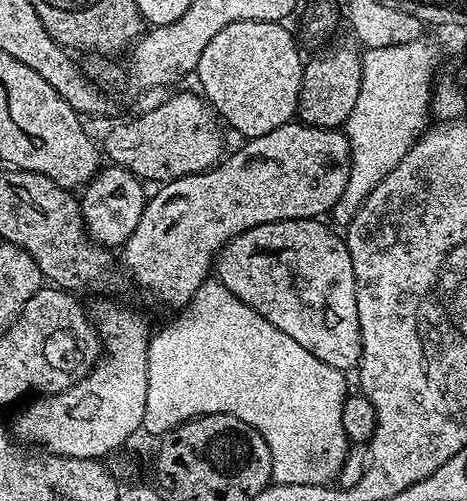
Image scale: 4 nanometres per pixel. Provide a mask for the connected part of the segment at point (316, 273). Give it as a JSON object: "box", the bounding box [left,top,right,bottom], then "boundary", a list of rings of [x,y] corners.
{"box":[215,219,361,371],"boundary":[[[287,219],[251,227],[237,237],[232,237],[222,247],[221,252],[215,258],[215,277],[216,280],[223,283],[223,287],[227,287],[227,291],[231,291],[231,295],[235,295],[243,303],[250,305],[256,313],[263,315],[263,319],[267,319],[267,323],[279,327],[279,331],[283,331],[283,335],[291,335],[291,339],[295,339],[295,343],[299,343],[299,347],[307,347],[307,351],[311,351],[311,355],[315,355],[315,359],[323,359],[323,363],[327,363],[327,367],[353,371],[361,364],[361,332],[359,331],[359,307],[355,291],[355,271],[351,267],[351,255],[345,246],[344,236],[340,232],[334,231],[328,224],[325,226],[325,223],[321,219]]]}

